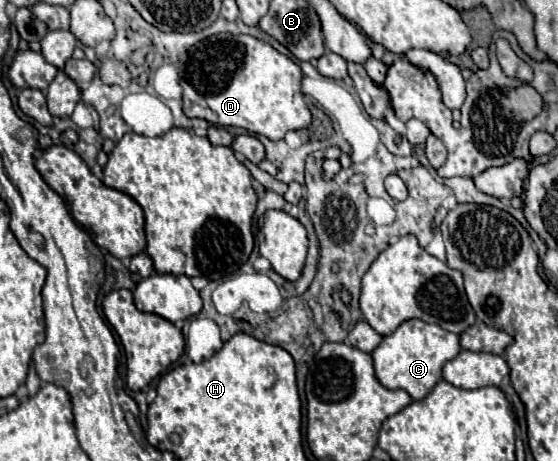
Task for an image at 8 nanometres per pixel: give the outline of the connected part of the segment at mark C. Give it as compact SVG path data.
M409 319L401 323L395 333L383 337L381 345L371 353L375 377L387 389L403 389L411 395L411 399L423 399L435 383L441 379L443 365L453 359L461 351L459 337L451 331L445 331L439 325L425 323L421 319Z

